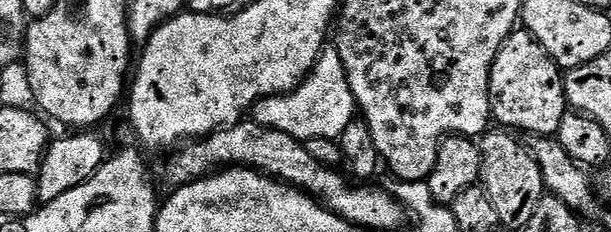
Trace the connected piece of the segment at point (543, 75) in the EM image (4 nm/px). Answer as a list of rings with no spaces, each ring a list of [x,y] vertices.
[[[515,30],[508,36],[497,54],[491,77],[491,99],[494,119],[503,123],[500,125],[511,130],[520,128],[523,132],[536,132],[539,136],[554,137],[562,126],[563,117],[569,112],[564,73],[540,44],[529,42],[528,33],[523,30]]]

